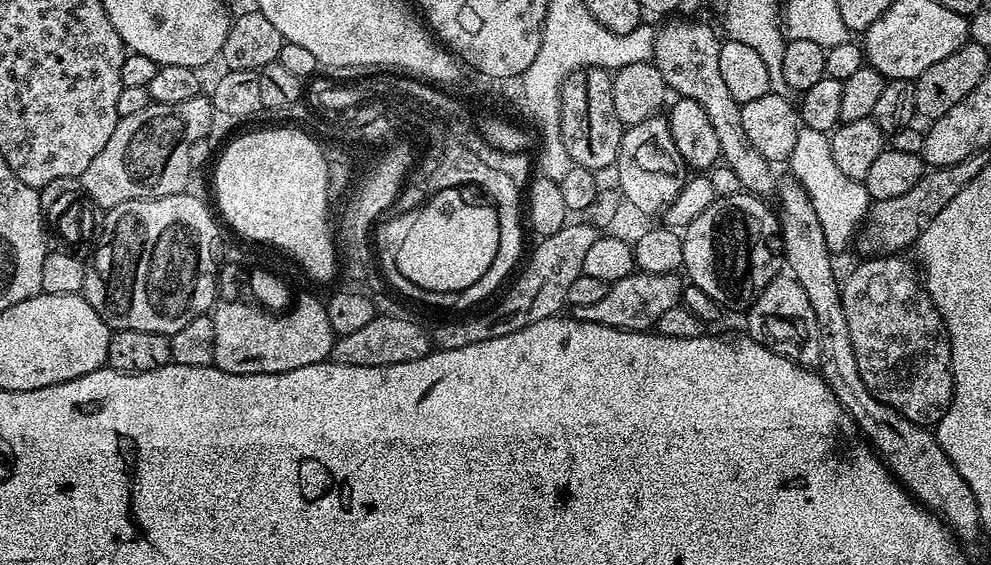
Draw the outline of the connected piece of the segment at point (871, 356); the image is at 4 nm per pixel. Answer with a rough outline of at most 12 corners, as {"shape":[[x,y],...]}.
{"shape":[[900,254],[840,286],[874,398],[934,426],[952,401],[944,319]]}

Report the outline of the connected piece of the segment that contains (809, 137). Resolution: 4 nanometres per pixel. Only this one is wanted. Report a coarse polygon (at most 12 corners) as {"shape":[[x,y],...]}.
{"shape":[[801,127],[786,164],[808,192],[828,249],[857,239],[861,181],[834,166],[832,137]]}

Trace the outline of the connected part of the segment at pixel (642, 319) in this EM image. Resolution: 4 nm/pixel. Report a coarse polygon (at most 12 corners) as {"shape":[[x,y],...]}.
{"shape":[[635,271],[573,319],[655,329],[681,303],[677,273]]}

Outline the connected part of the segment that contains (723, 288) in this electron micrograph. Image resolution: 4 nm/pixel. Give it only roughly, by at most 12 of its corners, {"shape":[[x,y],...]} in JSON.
{"shape":[[751,192],[683,229],[683,271],[747,310],[785,267],[777,213]]}

